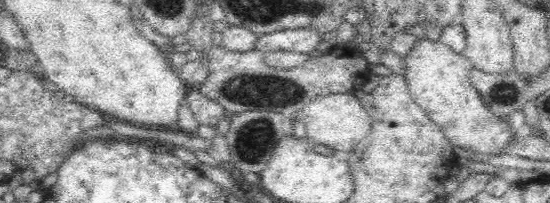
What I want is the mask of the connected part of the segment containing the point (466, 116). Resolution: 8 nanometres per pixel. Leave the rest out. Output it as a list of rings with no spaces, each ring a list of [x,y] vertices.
[[[415,37],[401,58],[401,75],[404,76],[412,99],[443,130],[444,136],[454,148],[470,148],[476,153],[493,155],[501,153],[507,140],[513,135],[508,125],[510,119],[502,120],[488,111],[470,83],[469,75],[473,67],[462,53],[456,53],[440,37],[436,41],[428,37]]]

